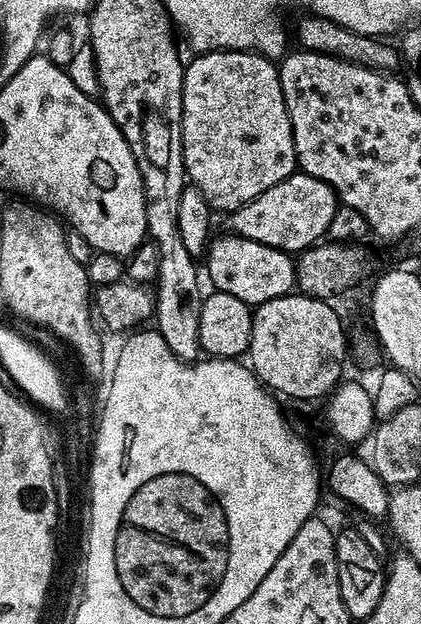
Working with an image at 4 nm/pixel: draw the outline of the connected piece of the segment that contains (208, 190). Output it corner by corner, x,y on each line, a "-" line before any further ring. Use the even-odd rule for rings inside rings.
221,48
215,52
197,53
193,58
195,60
191,64
189,61
182,73
182,161
186,167
189,183
198,188
211,209
229,214
235,212
240,206
252,202
252,198
264,194
264,190
268,190
268,186
276,186
276,182
284,182
284,178
288,178
296,170
294,135
284,102
284,90
280,90
278,64
271,57
262,56
258,52
241,52
231,48

